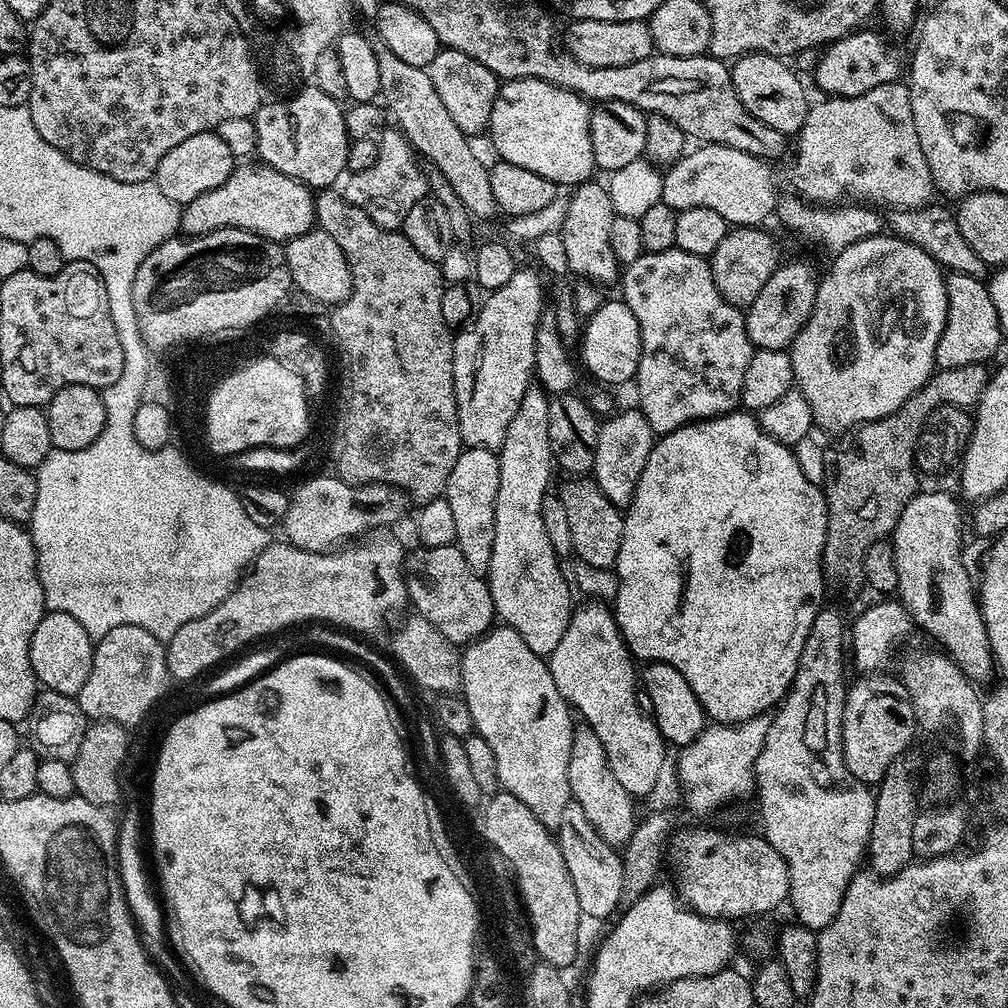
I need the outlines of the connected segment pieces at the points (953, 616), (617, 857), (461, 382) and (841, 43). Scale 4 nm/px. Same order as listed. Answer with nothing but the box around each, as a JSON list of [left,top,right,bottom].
[[891,492,994,682],[558,803,623,920],[454,267,545,450],[816,30,896,98]]

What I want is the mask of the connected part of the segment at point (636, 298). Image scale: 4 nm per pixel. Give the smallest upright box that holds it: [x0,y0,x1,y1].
[622,246,754,437]

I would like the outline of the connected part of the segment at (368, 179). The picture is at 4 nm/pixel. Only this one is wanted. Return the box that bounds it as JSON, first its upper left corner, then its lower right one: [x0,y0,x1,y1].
[342,126,430,230]

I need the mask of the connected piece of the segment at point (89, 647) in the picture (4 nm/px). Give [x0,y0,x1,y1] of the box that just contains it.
[28,611,93,697]

